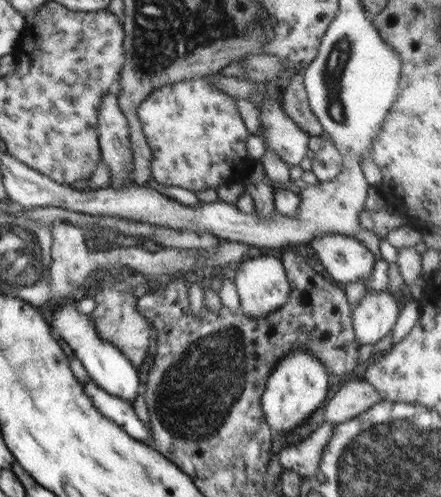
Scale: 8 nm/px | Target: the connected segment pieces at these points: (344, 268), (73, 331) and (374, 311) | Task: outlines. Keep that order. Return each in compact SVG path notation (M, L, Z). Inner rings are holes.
M325 233L308 244L335 281L348 284L370 278L376 258L359 242L357 235Z
M75 303L62 304L52 312L52 319L49 324L60 332L60 338L70 346L73 356L82 362L82 366L91 380L94 380L108 394L130 401L130 403L134 402L139 394L138 388L140 388L137 368L132 366L132 363L118 347L98 335L90 315L80 313L76 309Z
M389 290L367 291L351 313L355 337L361 345L375 344L393 330L400 310Z

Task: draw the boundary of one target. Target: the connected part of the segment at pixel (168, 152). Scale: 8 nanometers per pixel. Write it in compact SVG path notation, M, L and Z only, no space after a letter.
M204 75L204 77L190 77L190 79L184 79L176 83L170 83L168 85L161 86L154 90L140 105L137 111L138 119L140 119L140 125L142 125L142 131L146 135L146 140L152 148L154 156L150 162L150 170L152 171L152 177L160 184L160 186L179 186L186 188L186 190L196 191L202 190L204 186L220 186L224 183L240 182L245 184L244 180L252 174L254 170L254 164L256 160L254 157L248 156L248 150L246 149L246 141L250 132L243 122L240 111L237 106L237 100L234 97L221 92L214 83L212 83L211 75Z

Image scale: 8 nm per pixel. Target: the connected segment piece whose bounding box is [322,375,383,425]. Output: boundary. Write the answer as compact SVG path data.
M354 375L341 380L340 386L341 389L325 401L322 424L346 422L383 400L372 384Z

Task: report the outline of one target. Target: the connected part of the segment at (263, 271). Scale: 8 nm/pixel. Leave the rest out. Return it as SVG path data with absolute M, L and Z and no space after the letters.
M272 255L243 259L235 270L231 270L231 277L236 284L241 310L247 317L268 317L290 299L291 288L283 262Z

